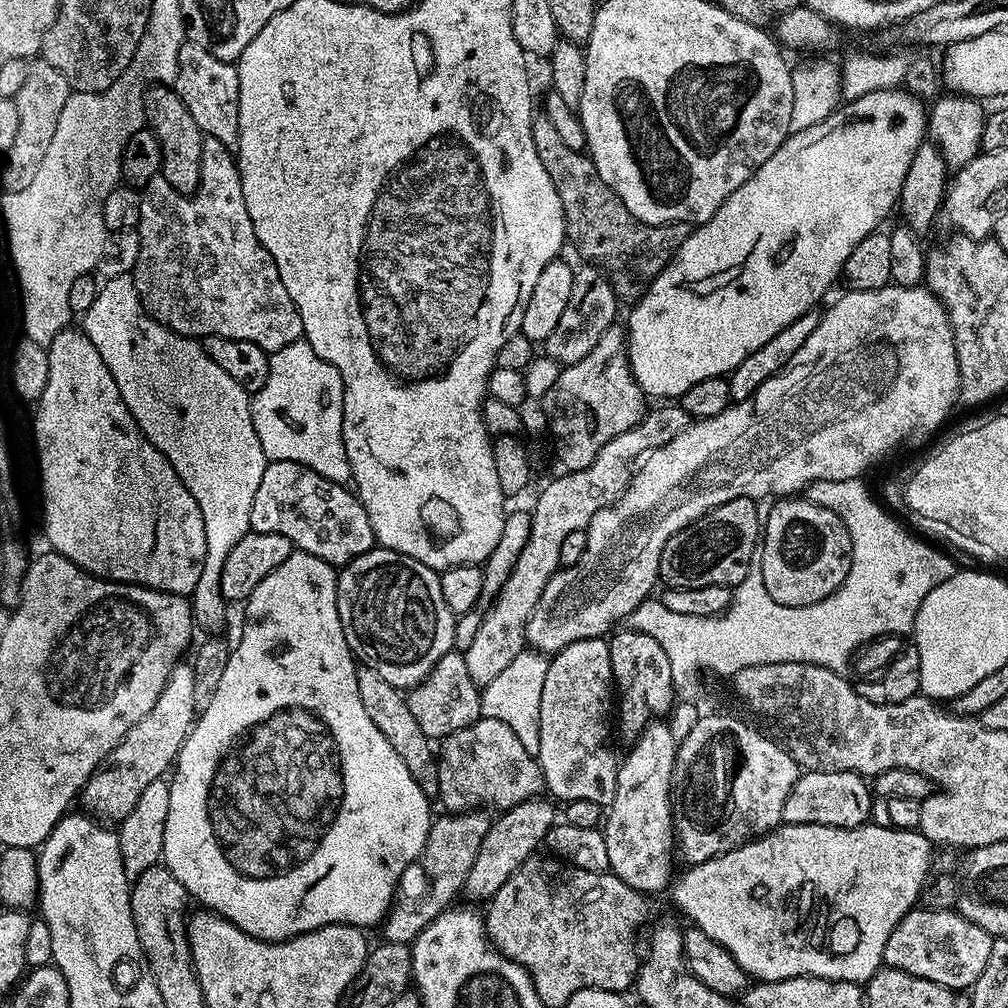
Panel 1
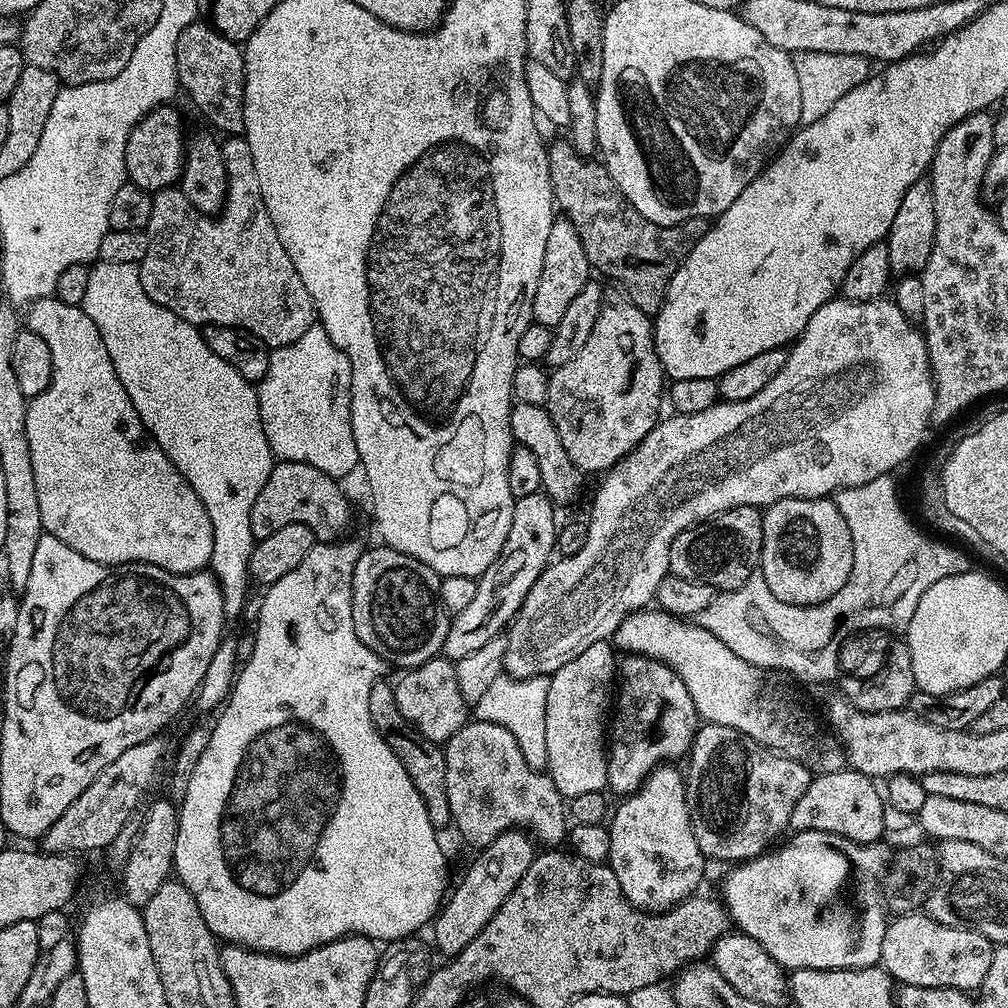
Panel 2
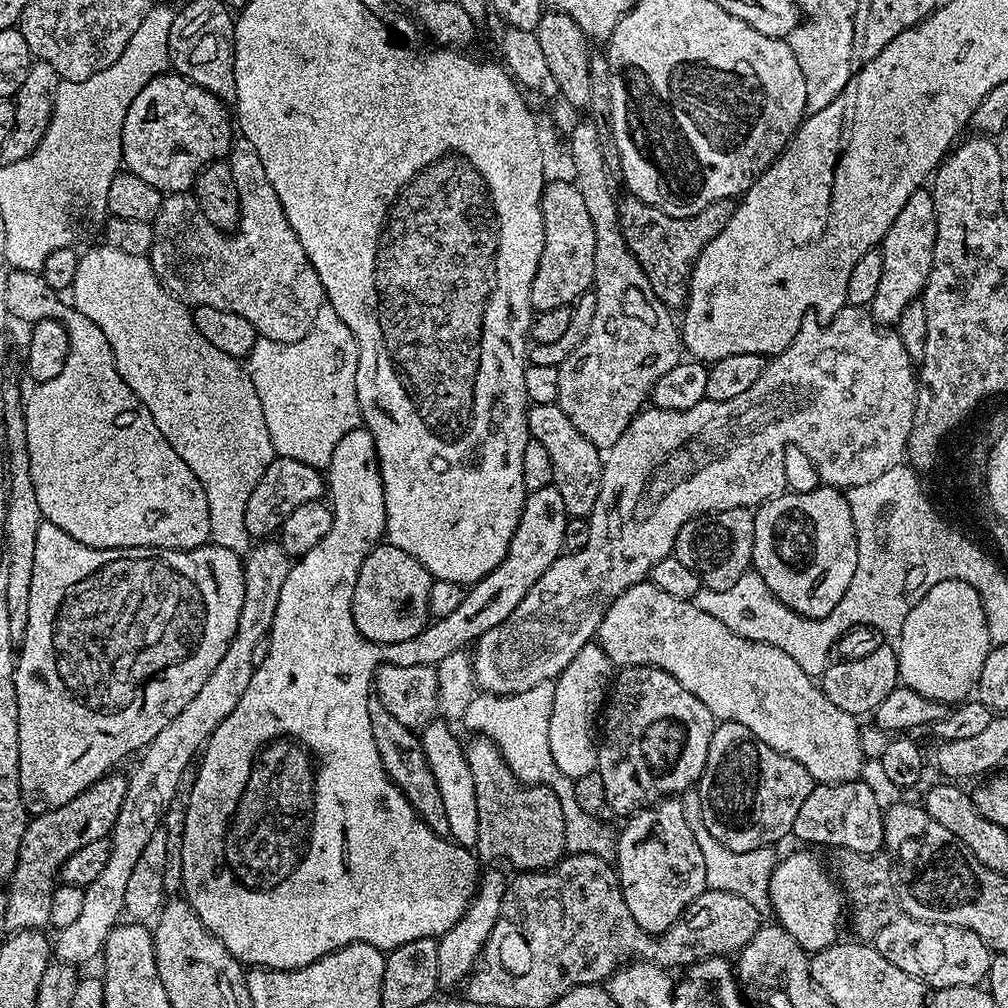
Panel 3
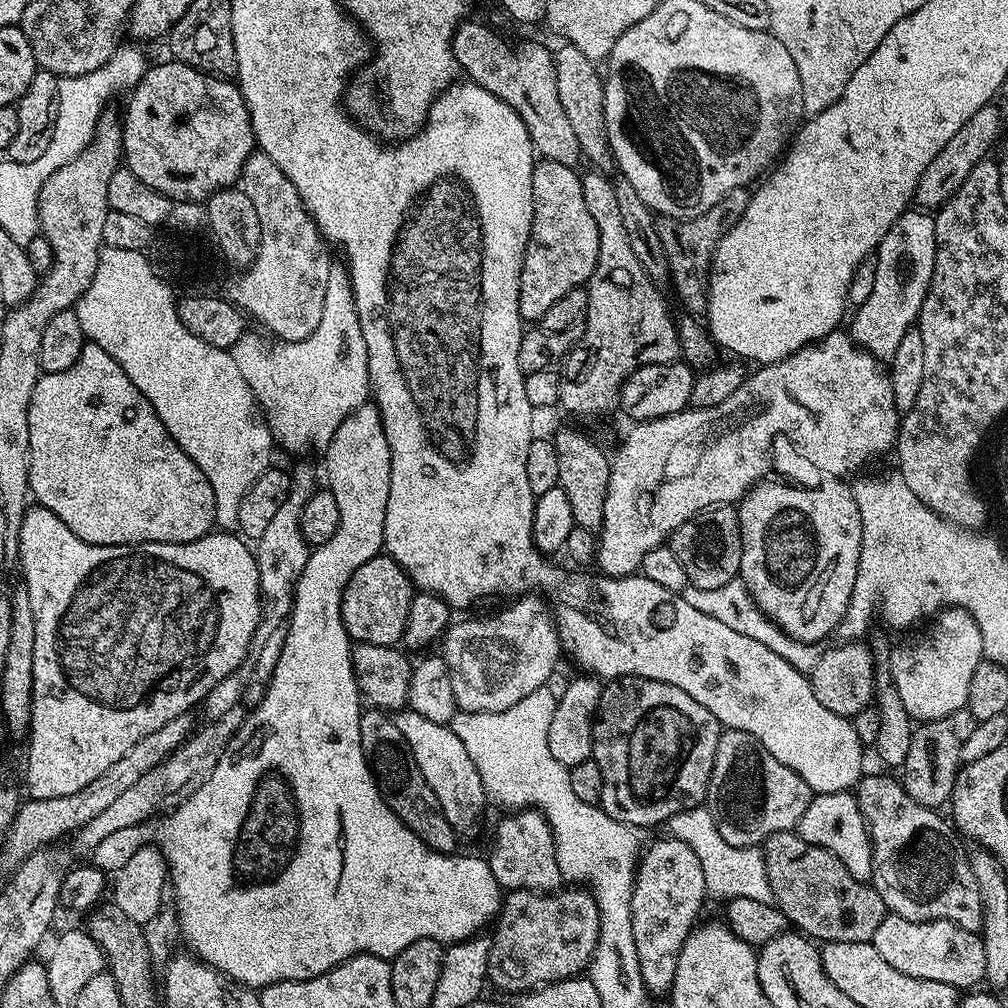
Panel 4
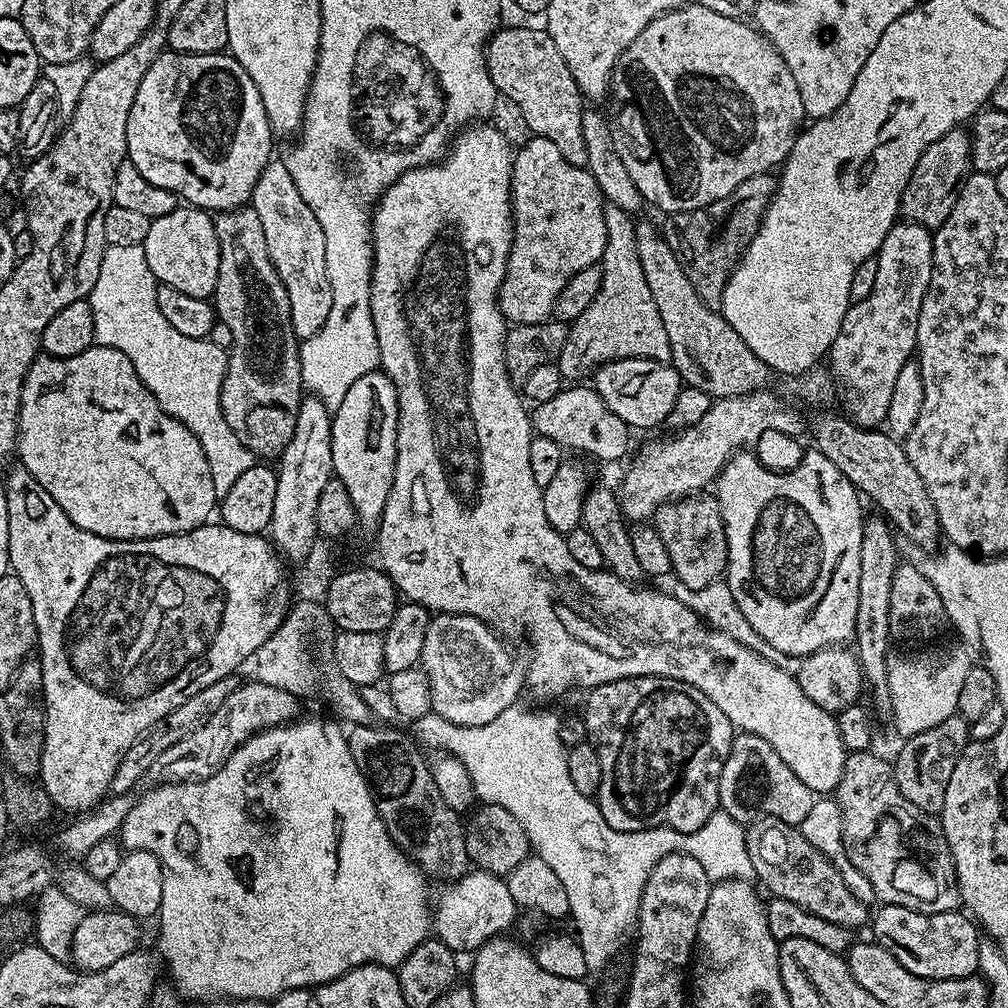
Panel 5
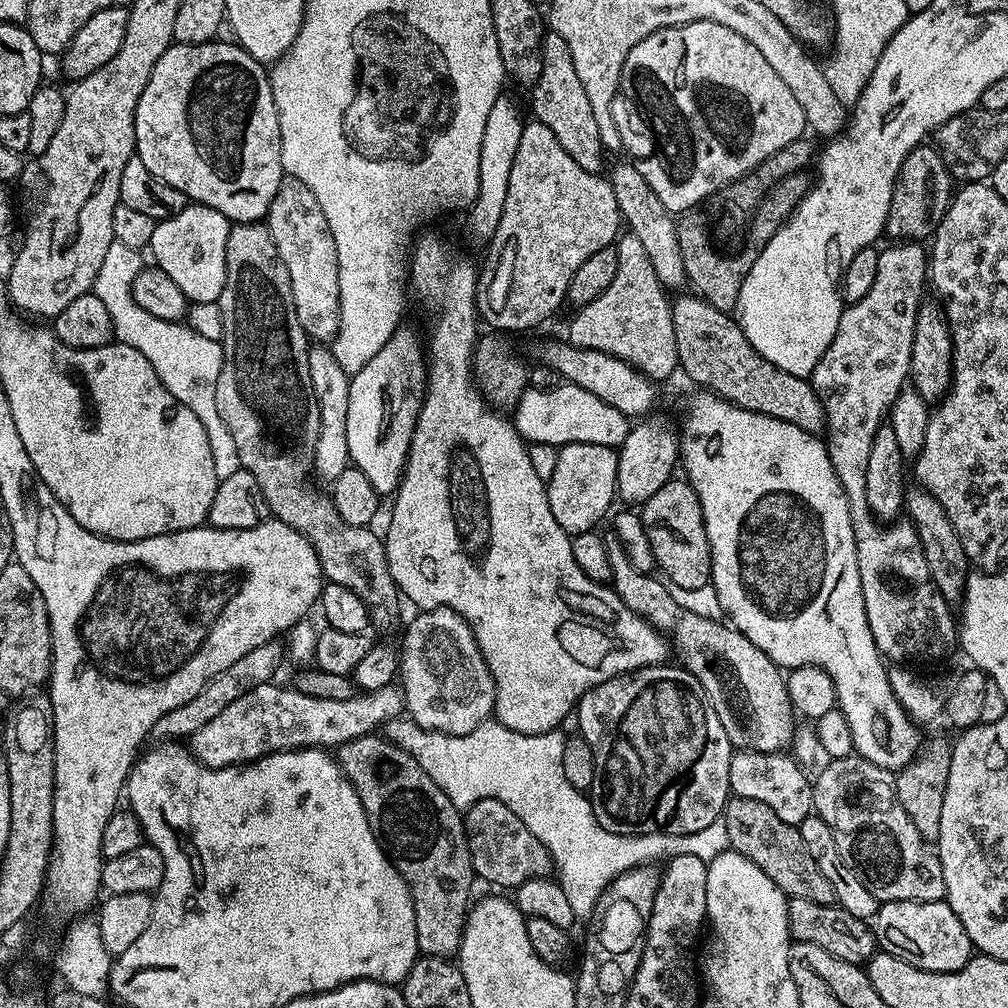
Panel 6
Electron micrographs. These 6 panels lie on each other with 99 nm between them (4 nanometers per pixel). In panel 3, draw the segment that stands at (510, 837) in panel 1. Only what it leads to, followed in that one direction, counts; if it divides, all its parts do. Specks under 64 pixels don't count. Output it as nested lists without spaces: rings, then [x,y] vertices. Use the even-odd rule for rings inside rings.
[[[488,870],[485,876],[483,873],[479,877],[476,892],[472,896],[472,901],[468,904],[468,909],[462,914],[462,918],[458,922],[454,922],[454,926],[450,926],[450,930],[443,932],[436,940],[436,945],[438,946],[438,982],[441,989],[446,990],[446,988],[456,987],[456,989],[459,989],[467,981],[468,977],[472,975],[476,961],[479,960],[482,950],[490,938],[490,930],[494,930],[494,922],[498,922],[498,914],[502,914],[502,902],[510,880],[509,877],[506,878],[502,873],[496,871],[500,870]]]

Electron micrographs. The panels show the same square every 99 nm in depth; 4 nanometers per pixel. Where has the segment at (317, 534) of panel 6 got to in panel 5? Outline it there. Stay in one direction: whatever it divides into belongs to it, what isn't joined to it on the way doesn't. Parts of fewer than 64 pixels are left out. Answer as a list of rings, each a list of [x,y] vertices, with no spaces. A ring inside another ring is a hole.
[[[232,208],[215,217],[218,242],[220,243],[220,261],[214,295],[214,307],[221,325],[228,327],[232,335],[232,348],[227,349],[228,369],[222,384],[222,412],[230,430],[238,434],[238,442],[252,452],[253,457],[279,457],[294,434],[300,402],[306,389],[302,382],[300,369],[300,346],[292,325],[292,311],[282,278],[274,270],[270,250],[266,246],[266,230],[262,230],[262,218],[251,208]]]

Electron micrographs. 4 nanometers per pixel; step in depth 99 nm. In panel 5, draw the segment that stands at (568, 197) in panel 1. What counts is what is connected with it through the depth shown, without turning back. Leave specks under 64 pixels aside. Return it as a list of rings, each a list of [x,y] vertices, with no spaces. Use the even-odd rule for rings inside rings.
[[[772,172],[754,174],[754,178],[746,178],[742,186],[730,190],[726,198],[698,210],[673,212],[665,219],[668,221],[662,224],[664,239],[677,255],[682,270],[702,302],[711,306],[723,305],[726,282],[736,269],[736,261],[744,255],[760,228],[760,219],[776,193],[777,183]]]

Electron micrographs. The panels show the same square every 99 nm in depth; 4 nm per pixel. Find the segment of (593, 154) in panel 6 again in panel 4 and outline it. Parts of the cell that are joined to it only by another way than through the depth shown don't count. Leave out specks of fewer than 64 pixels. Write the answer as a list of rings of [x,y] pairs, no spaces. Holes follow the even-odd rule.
[[[473,18],[465,19],[456,28],[452,49],[461,73],[471,83],[490,90],[494,98],[502,98],[522,118],[532,139],[533,149],[543,159],[562,162],[562,166],[576,168],[581,163],[578,137],[570,126],[566,106],[558,98],[558,78],[553,49],[543,48],[528,40],[525,44],[507,44],[502,37]]]

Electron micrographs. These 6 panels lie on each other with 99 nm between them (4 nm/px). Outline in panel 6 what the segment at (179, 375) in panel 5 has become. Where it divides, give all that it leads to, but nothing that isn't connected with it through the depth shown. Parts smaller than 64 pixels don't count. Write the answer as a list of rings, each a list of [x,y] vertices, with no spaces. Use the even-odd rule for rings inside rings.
[[[112,243],[110,250],[106,250],[106,258],[102,261],[102,270],[98,270],[98,278],[92,284],[92,291],[98,298],[102,298],[106,306],[106,314],[110,314],[113,337],[119,343],[130,346],[137,352],[141,360],[154,366],[154,374],[160,385],[166,386],[183,408],[202,424],[206,430],[206,438],[210,438],[210,454],[214,454],[214,474],[217,481],[230,478],[241,468],[240,459],[234,450],[234,437],[230,430],[226,430],[226,422],[222,422],[222,414],[218,414],[218,374],[222,370],[224,349],[221,341],[210,341],[187,323],[175,320],[154,318],[147,310],[142,310],[138,302],[132,297],[132,280],[140,269],[145,267],[141,249]]]

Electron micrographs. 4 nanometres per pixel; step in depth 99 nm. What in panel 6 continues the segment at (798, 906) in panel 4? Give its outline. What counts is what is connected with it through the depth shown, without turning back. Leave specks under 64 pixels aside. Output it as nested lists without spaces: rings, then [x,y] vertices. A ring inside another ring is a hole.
[[[732,796],[724,807],[722,817],[726,822],[726,832],[731,851],[742,854],[778,886],[789,898],[806,898],[809,902],[819,904],[836,904],[834,886],[826,882],[822,870],[818,870],[818,862],[806,850],[806,842],[802,842],[802,834],[795,824],[782,822],[770,806],[762,802],[754,802],[750,798]]]

